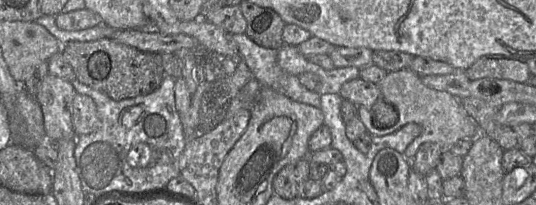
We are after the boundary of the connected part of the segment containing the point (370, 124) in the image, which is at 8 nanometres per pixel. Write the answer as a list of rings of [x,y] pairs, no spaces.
[[[410,68],[387,72],[379,87],[384,100],[397,110],[397,123],[386,128],[375,126],[372,114],[362,105],[357,105],[358,116],[372,136],[394,133],[411,122],[420,125],[422,129],[420,135],[407,146],[405,153],[402,154],[405,158],[413,158],[419,147],[425,142],[437,143],[442,148],[448,148],[462,138],[475,138],[480,133],[476,122],[467,114],[455,96],[446,91],[426,86],[421,77]]]

